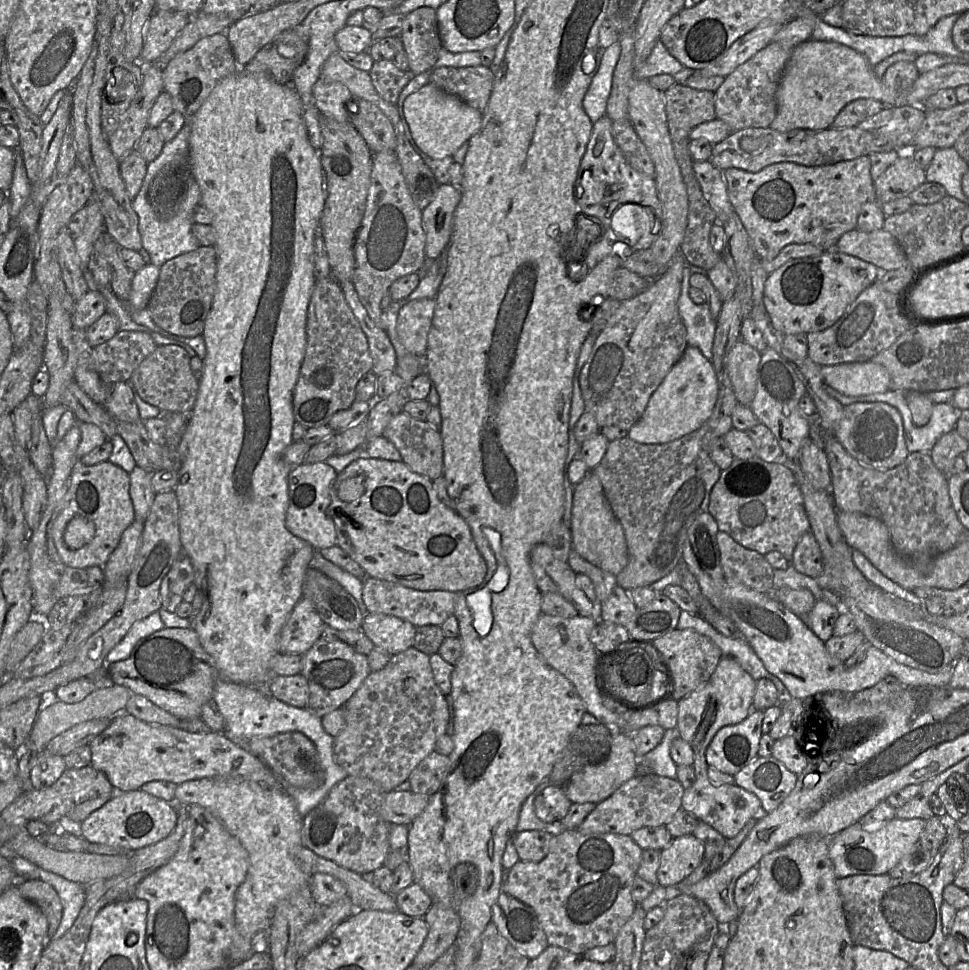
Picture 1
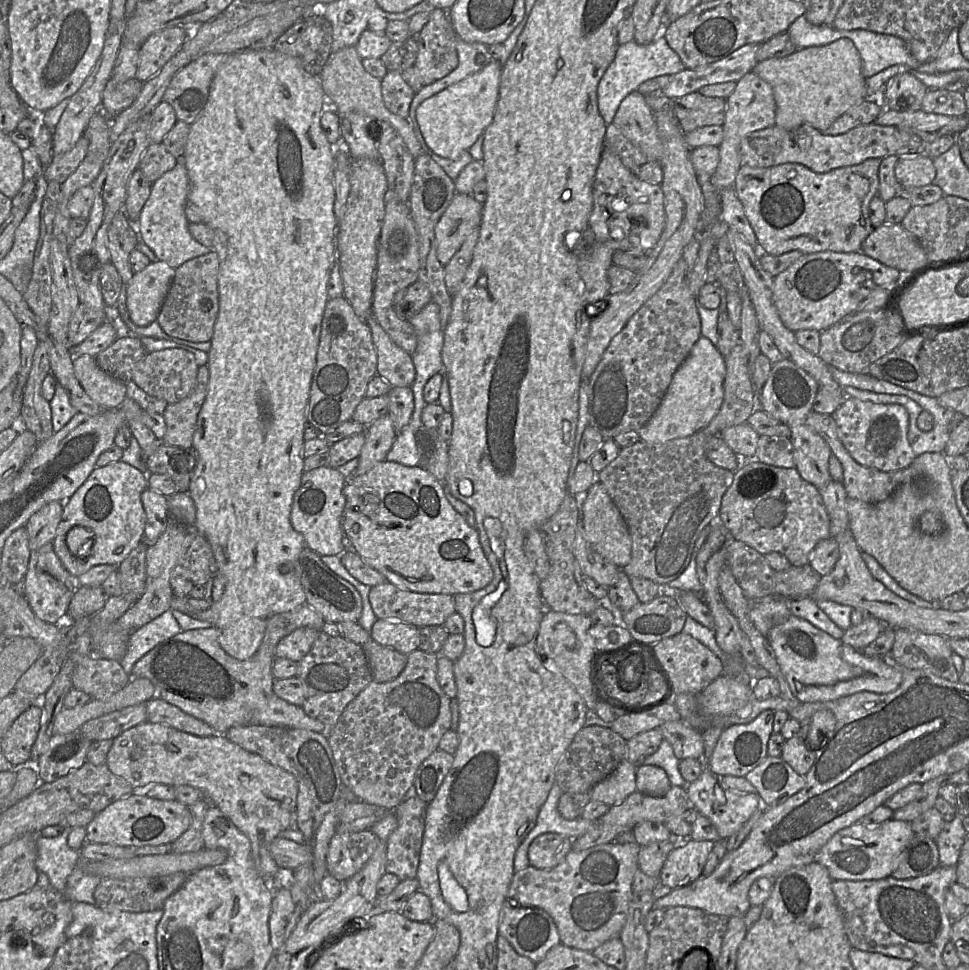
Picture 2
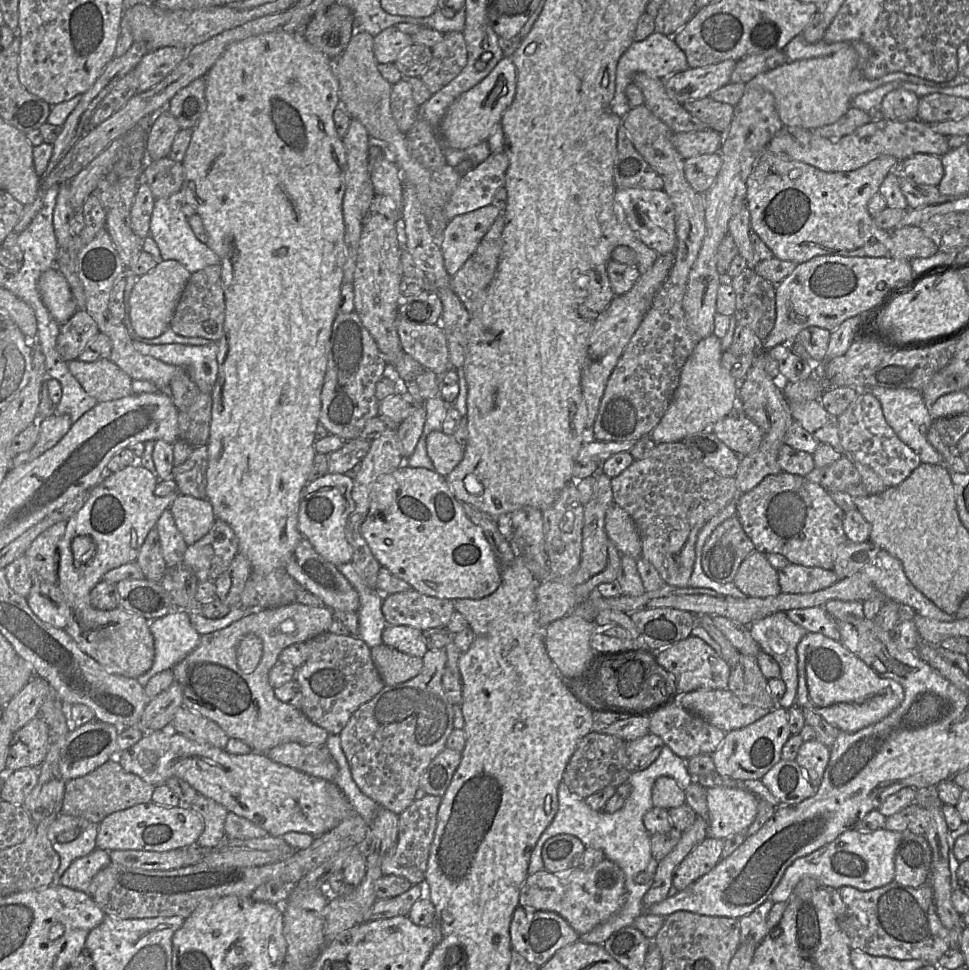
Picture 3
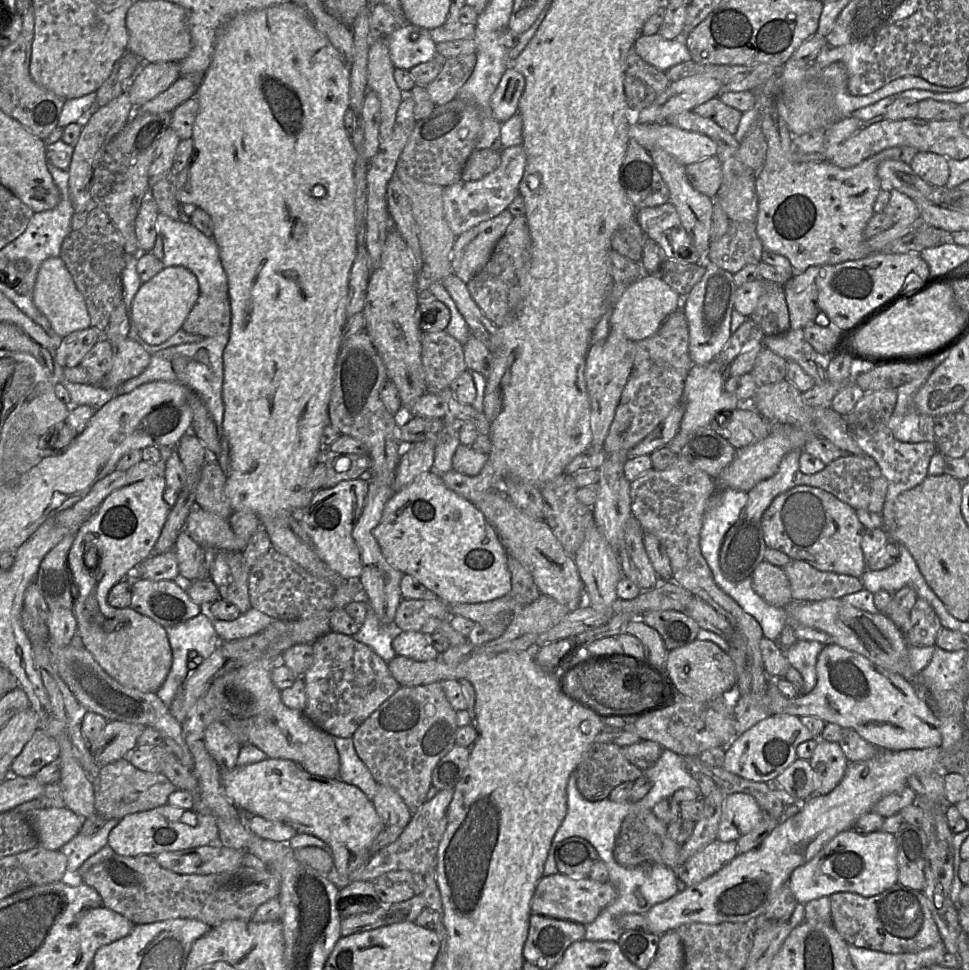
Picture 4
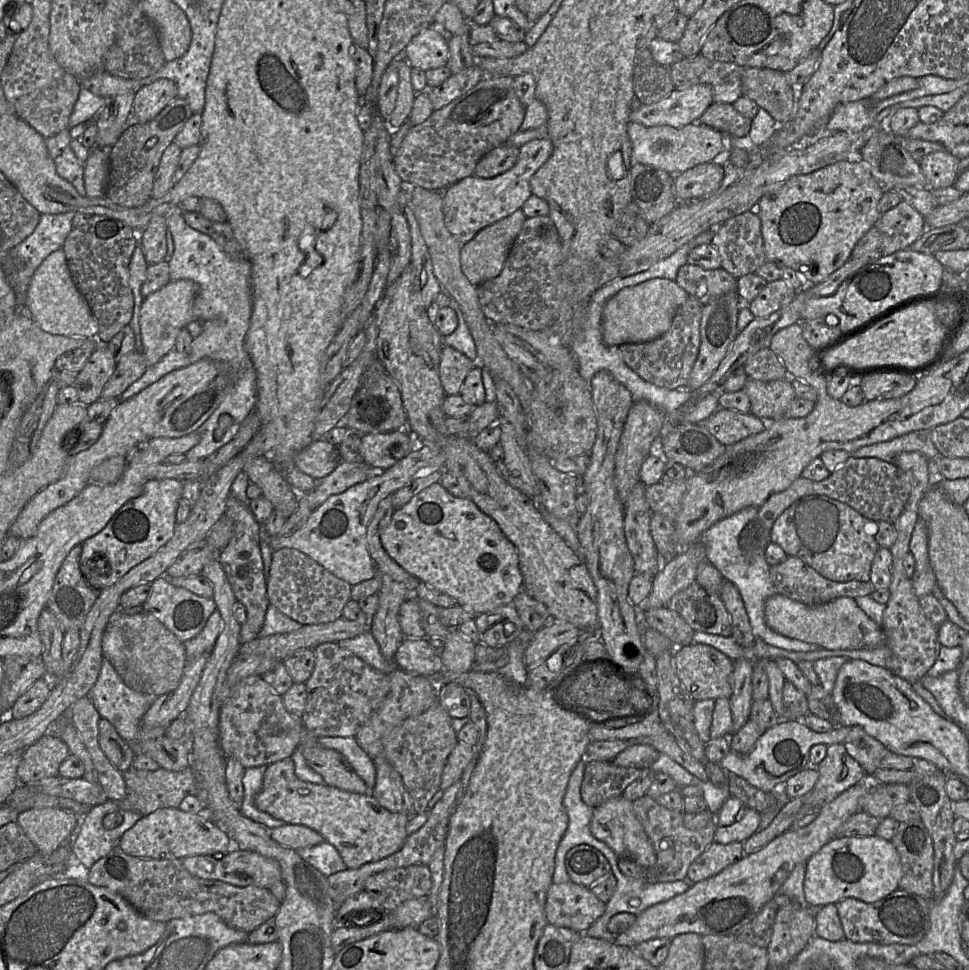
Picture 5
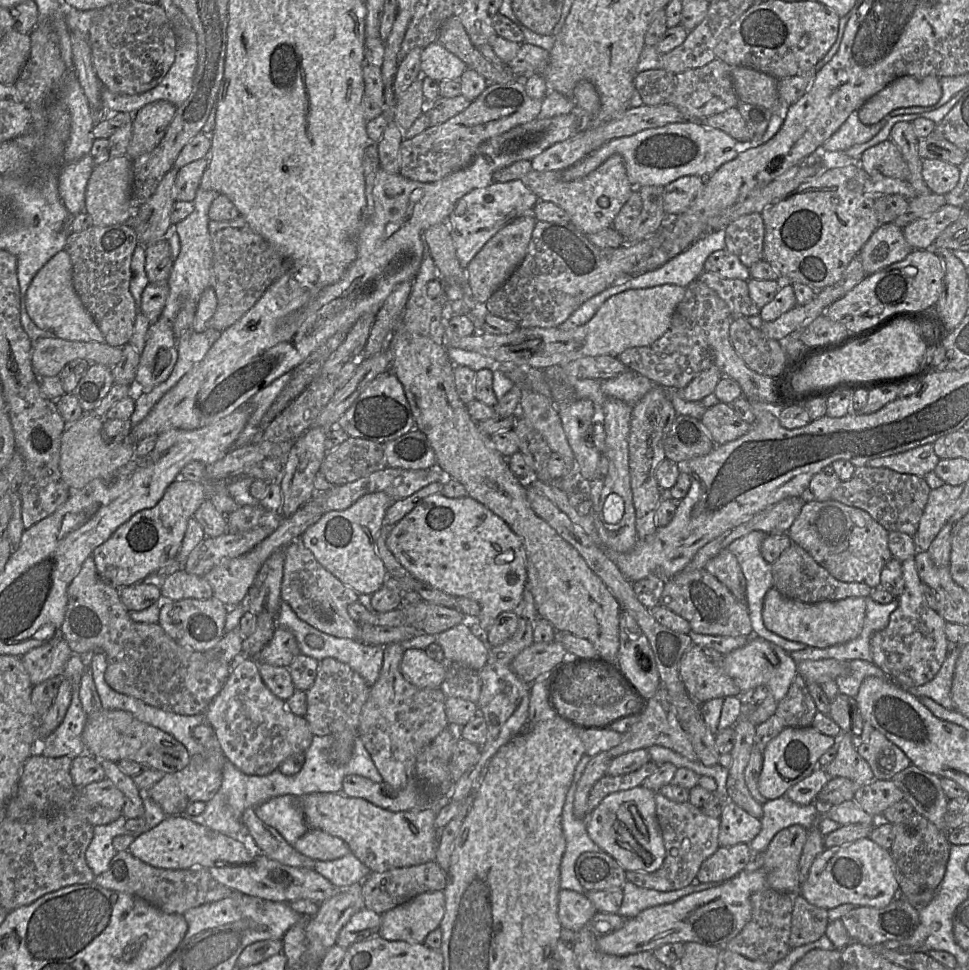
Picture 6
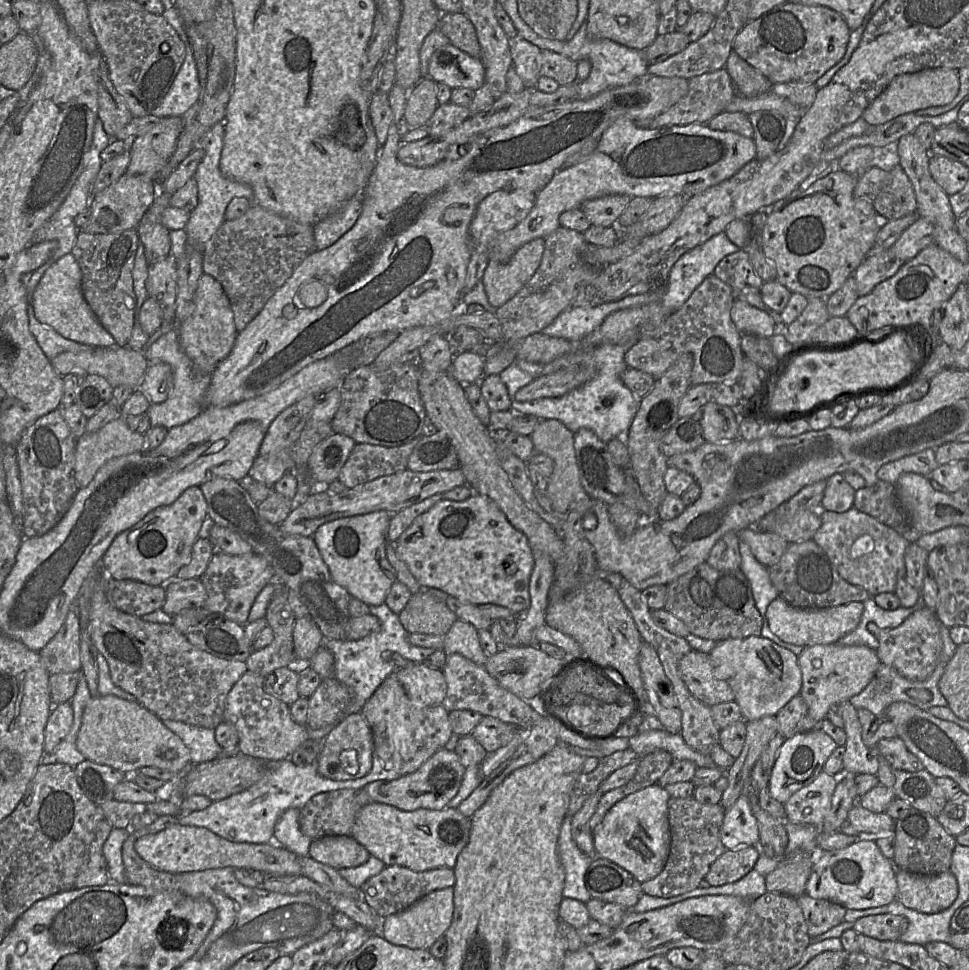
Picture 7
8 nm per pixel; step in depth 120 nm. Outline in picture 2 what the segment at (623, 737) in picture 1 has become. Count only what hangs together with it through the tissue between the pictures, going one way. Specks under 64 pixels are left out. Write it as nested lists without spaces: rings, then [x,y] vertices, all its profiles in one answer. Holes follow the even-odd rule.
[[[626,758],[620,762],[618,767],[604,780],[596,784],[590,790],[591,801],[600,801],[608,806],[620,805],[636,789],[636,765]]]

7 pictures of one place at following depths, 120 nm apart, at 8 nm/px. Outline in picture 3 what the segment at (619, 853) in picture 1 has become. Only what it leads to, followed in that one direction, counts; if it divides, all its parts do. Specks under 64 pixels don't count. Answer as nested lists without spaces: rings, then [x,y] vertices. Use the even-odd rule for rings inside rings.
[[[604,858],[590,869],[580,866],[561,874],[541,870],[528,875],[519,892],[519,906],[556,913],[581,936],[614,915],[624,898],[624,874],[618,865]]]

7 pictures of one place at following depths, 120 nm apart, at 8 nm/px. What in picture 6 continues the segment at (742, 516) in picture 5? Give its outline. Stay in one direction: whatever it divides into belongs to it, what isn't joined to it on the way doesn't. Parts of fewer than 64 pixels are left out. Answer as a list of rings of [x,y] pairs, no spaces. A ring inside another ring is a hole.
[[[753,531],[741,538],[736,539],[727,546],[727,549],[735,555],[737,561],[741,567],[741,571],[746,582],[746,605],[748,607],[748,612],[753,628],[753,637],[759,637],[766,641],[769,641],[787,652],[805,650],[807,645],[803,643],[793,642],[786,640],[771,631],[767,630],[763,623],[762,609],[765,594],[773,587],[773,579],[771,573],[771,564],[766,562],[761,555],[761,543],[767,536],[766,533],[762,531]]]

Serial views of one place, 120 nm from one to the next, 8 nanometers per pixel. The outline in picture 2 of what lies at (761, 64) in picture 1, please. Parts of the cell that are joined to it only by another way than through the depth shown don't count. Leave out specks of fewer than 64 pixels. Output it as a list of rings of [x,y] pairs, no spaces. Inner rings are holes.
[[[754,72],[746,73],[736,82],[736,88],[726,99],[723,139],[718,146],[719,164],[710,181],[717,189],[733,188],[737,173],[743,166],[740,157],[741,141],[752,132],[763,130],[775,125],[776,102],[772,87]]]

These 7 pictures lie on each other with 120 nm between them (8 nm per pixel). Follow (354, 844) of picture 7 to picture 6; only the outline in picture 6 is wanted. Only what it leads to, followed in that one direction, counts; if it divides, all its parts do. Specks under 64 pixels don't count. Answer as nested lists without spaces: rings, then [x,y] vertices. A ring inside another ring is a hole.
[[[308,829],[293,847],[315,861],[332,861],[351,853],[342,839],[315,829]]]

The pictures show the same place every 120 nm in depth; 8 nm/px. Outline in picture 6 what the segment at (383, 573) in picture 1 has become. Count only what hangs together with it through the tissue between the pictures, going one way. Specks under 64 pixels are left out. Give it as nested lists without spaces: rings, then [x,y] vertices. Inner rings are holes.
[[[437,493],[425,497],[392,526],[386,545],[398,562],[416,579],[453,597],[476,601],[481,608],[477,620],[486,631],[501,613],[514,612],[523,599],[527,581],[523,540],[504,520],[469,496],[447,498]]]

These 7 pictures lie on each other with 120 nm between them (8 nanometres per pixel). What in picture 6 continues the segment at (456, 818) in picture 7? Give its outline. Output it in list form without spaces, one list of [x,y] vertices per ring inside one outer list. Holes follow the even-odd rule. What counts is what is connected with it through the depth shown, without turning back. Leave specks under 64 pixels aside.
[[[311,793],[299,798],[308,829],[342,839],[351,853],[372,872],[435,861],[439,840],[439,829],[435,826],[437,810],[392,812],[342,793]]]

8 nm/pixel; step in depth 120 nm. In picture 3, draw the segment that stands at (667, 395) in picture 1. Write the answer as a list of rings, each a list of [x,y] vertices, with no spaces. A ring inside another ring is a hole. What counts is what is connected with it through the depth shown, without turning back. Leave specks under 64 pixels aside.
[[[714,335],[701,339],[685,362],[679,385],[676,388],[671,402],[657,426],[649,434],[656,443],[680,442],[695,434],[711,430],[711,427],[734,412],[739,400],[739,383],[724,369],[721,362],[722,339]]]

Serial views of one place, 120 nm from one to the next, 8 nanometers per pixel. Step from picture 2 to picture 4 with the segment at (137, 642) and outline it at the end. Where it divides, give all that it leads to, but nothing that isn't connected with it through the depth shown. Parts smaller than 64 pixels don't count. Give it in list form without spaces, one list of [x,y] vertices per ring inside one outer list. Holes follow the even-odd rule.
[[[202,613],[182,624],[164,628],[166,629],[172,651],[172,665],[165,682],[156,692],[156,695],[168,707],[190,673],[204,659],[210,656],[221,640],[215,631],[211,619]]]

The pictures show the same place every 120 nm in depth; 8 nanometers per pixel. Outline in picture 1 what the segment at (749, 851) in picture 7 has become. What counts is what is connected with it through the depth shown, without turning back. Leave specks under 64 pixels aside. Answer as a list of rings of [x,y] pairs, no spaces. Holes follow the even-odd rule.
[[[694,835],[674,838],[671,844],[661,851],[660,865],[657,870],[657,884],[663,887],[674,887],[689,876],[704,860],[705,847]]]

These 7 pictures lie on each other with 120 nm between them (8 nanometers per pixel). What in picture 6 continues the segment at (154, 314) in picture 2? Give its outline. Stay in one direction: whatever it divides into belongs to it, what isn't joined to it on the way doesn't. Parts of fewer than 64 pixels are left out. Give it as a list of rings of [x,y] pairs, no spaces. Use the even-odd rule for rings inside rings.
[[[162,316],[150,323],[146,335],[144,350],[135,377],[137,393],[152,391],[157,385],[166,381],[177,362],[177,338],[173,325]]]

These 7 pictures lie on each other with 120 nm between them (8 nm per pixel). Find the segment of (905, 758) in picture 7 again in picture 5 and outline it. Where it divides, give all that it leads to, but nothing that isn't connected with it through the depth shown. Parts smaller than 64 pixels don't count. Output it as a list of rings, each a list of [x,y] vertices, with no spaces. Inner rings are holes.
[[[851,726],[843,744],[847,752],[859,763],[867,775],[872,775],[888,749],[868,735],[861,726]]]

